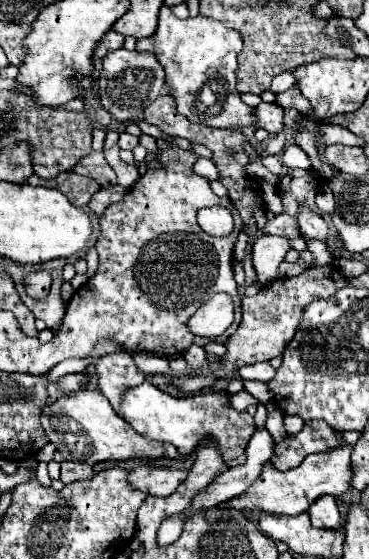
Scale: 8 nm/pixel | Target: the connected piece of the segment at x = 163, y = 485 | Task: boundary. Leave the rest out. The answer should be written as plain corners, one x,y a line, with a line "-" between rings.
138,466
128,474
128,484
148,496
170,496
178,488
178,484
188,476
188,470
176,468
154,468
154,466

